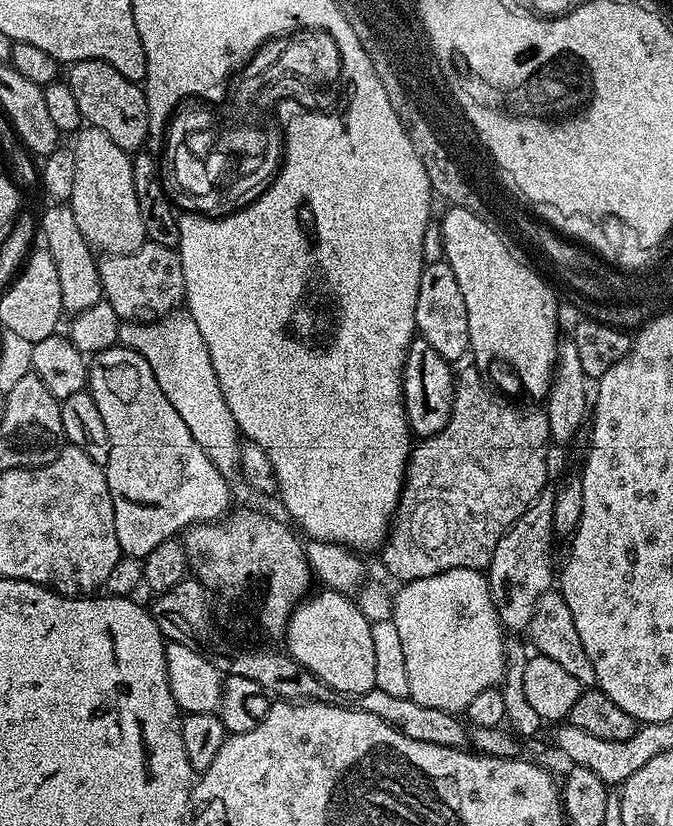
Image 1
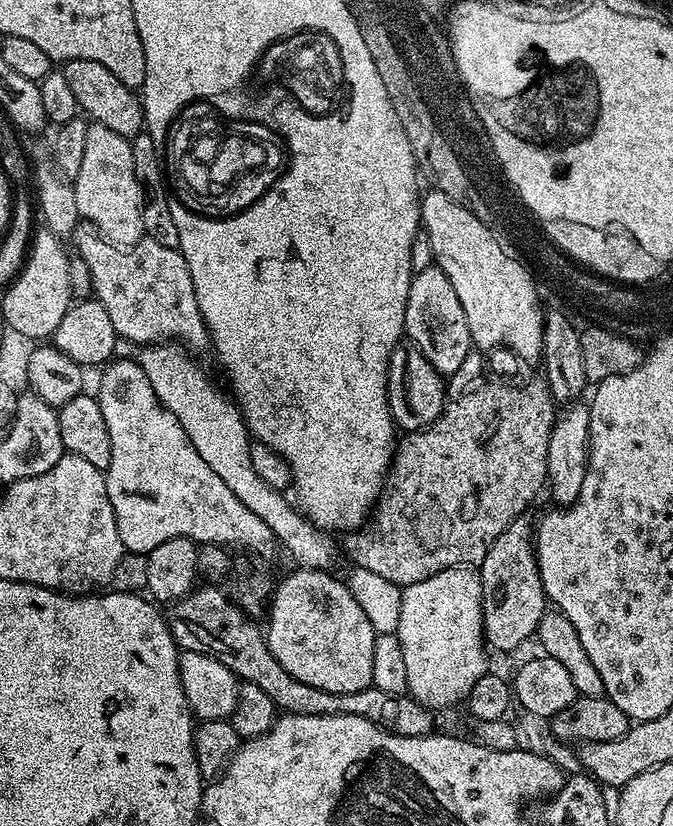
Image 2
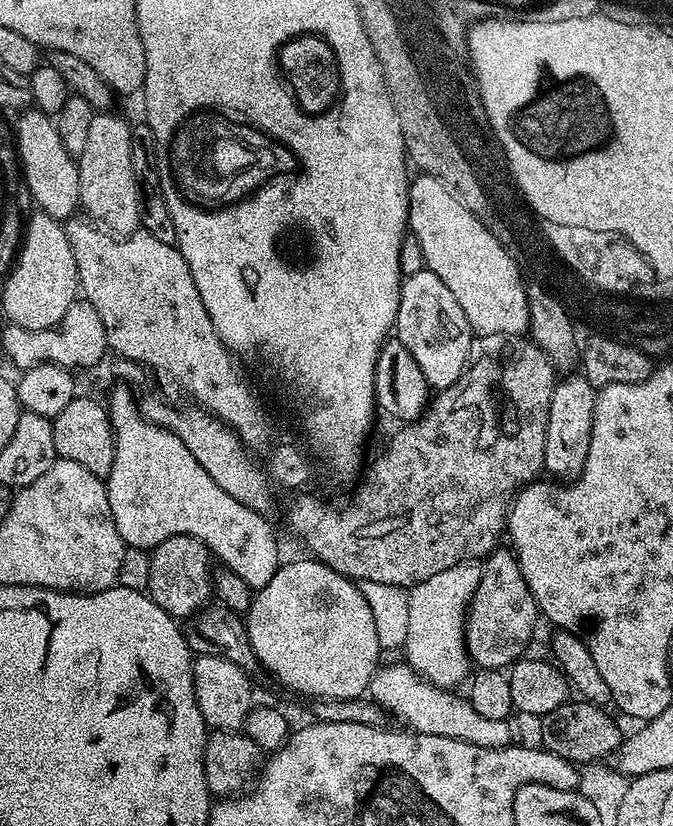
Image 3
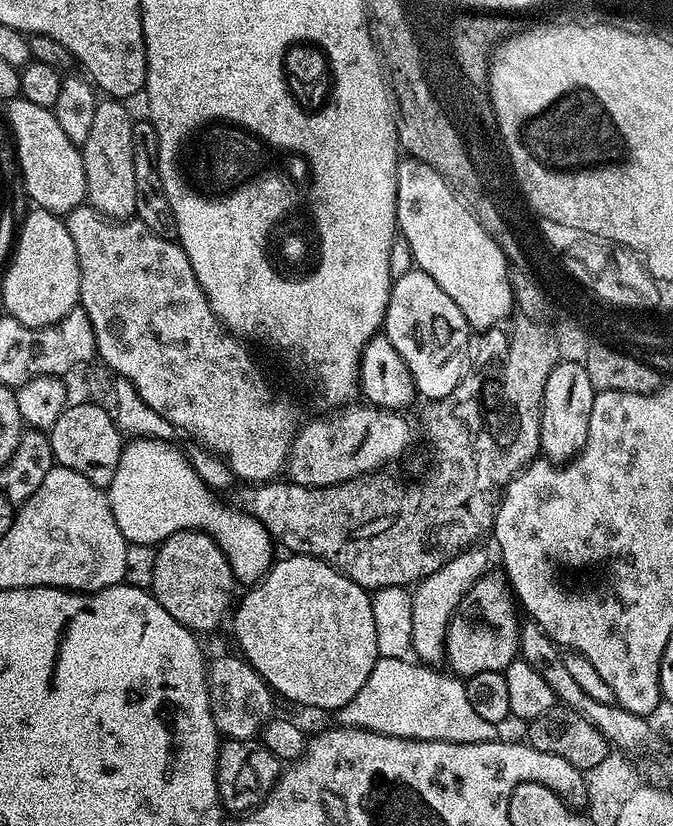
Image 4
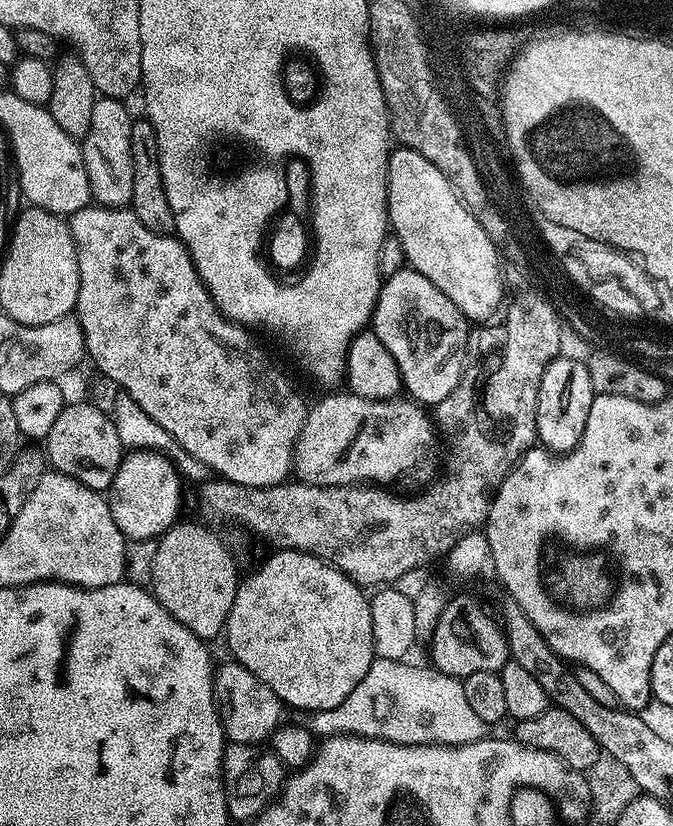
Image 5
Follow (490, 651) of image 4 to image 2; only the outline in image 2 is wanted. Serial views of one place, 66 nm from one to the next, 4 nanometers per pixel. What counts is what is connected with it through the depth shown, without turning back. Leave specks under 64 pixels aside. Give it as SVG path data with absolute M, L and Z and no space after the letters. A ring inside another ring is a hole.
M524 518L515 520L511 528L498 534L490 550L486 550L486 558L478 565L482 582L484 643L493 653L512 652L522 647L528 639L533 639L546 611L544 583L536 561L534 532L526 521Z

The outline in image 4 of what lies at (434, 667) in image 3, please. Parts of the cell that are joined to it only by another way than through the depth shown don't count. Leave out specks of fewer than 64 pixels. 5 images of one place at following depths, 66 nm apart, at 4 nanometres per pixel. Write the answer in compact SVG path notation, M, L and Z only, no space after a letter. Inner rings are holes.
M473 546L464 549L446 566L434 570L426 579L419 581L412 592L413 638L411 651L417 661L436 666L445 659L444 638L448 634L448 624L454 619L456 607L465 603L474 582L489 571L488 552L484 546Z

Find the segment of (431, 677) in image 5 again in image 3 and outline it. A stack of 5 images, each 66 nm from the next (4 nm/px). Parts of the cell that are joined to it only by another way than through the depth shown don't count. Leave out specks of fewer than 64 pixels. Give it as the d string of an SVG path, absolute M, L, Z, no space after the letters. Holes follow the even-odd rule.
M407 663L383 665L377 669L369 684L369 697L392 713L415 732L436 737L452 737L468 741L484 749L507 748L512 743L512 728L508 720L485 718L470 706L467 697L455 691L435 687L418 675Z

